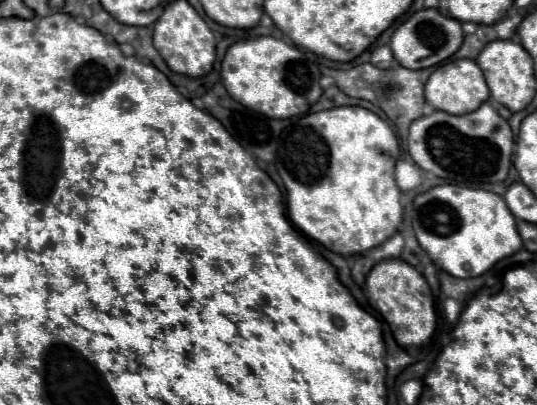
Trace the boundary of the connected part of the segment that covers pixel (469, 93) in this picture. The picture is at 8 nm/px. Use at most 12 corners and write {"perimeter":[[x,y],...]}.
{"perimeter":[[451,60],[425,84],[435,110],[467,114],[489,98],[475,60]]}

